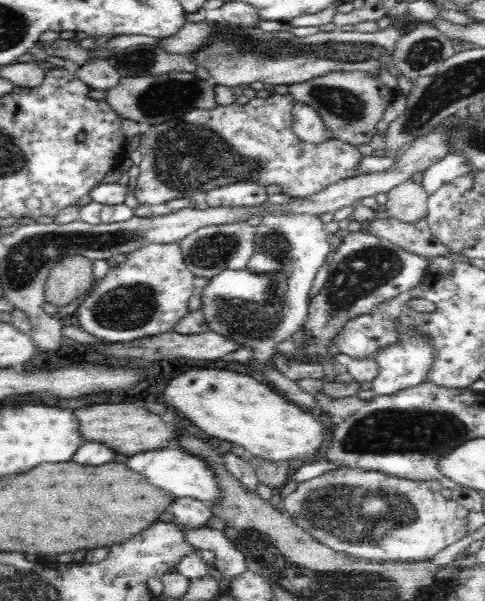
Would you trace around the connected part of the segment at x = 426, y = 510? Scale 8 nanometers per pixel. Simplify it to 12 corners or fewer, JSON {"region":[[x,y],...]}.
{"region":[[340,467],[280,505],[332,550],[416,563],[466,536],[429,481]]}

